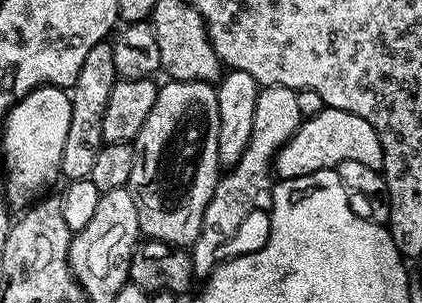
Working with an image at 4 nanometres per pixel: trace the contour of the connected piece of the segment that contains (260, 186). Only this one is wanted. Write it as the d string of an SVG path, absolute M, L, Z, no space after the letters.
M262 86L258 89L255 100L255 124L251 124L251 140L239 156L234 166L228 167L218 177L217 187L207 200L207 208L203 212L203 224L199 228L199 236L191 247L193 256L193 273L198 279L204 280L212 274L219 265L219 255L223 244L235 236L239 224L247 217L247 212L258 209L261 193L268 191L271 186L271 171L273 160L279 148L291 140L291 136L300 128L302 116L299 112L297 91L286 86Z

